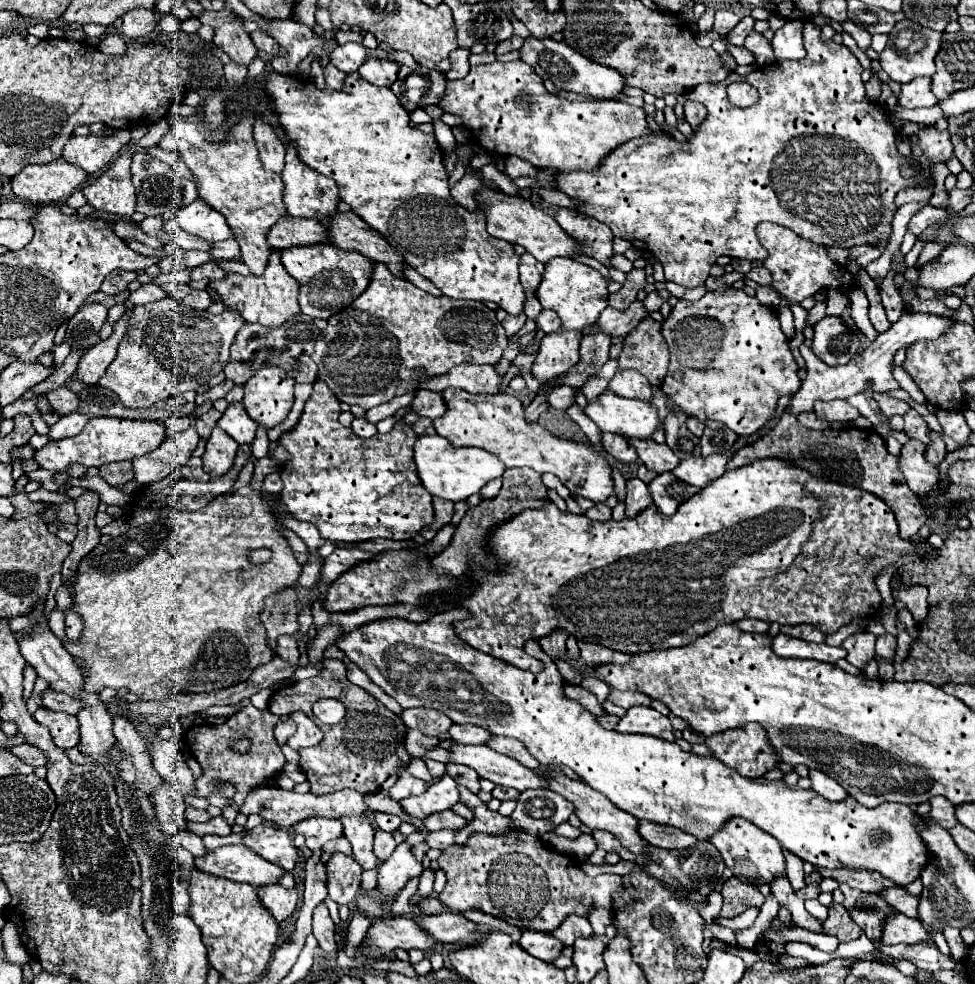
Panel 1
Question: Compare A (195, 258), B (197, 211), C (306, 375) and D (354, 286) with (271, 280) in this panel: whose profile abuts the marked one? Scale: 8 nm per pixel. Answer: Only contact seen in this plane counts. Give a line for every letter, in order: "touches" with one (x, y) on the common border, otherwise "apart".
A: apart
B: apart
C: touches (271, 327)
D: touches (292, 278)

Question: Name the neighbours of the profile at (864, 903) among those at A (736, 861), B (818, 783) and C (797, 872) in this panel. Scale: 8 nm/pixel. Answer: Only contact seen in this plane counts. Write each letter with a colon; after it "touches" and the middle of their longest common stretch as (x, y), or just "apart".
A: apart
B: apart
C: apart

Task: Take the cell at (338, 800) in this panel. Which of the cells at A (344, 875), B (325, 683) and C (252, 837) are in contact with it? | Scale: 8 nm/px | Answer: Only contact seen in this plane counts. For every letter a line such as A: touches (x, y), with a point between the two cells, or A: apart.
A: apart
B: touches (338, 790)
C: touches (277, 826)

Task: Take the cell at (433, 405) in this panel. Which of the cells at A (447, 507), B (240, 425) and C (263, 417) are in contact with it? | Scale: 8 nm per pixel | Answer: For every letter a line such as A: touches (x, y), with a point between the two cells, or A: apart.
A: apart
B: apart
C: apart

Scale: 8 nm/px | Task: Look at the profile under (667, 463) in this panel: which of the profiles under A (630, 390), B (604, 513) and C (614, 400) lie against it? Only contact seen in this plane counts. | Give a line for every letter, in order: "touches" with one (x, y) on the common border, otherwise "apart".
A: apart
B: apart
C: touches (640, 438)

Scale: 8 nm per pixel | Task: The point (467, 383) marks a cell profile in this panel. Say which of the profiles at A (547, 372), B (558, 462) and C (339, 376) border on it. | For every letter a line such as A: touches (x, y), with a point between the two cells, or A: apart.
A: apart
B: touches (470, 391)
C: touches (451, 368)

